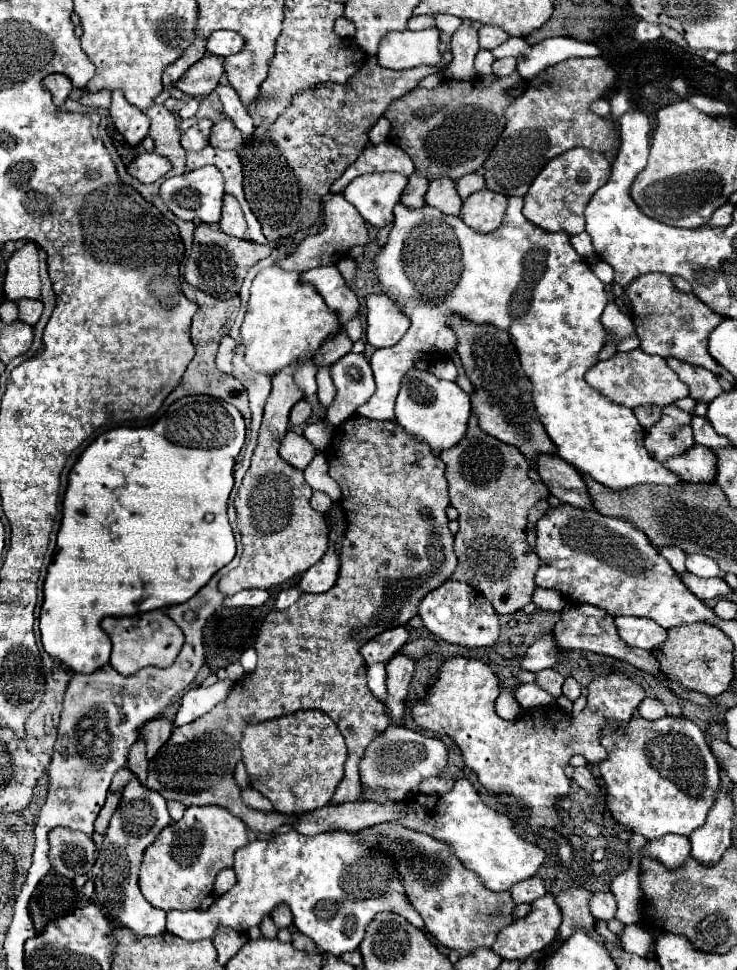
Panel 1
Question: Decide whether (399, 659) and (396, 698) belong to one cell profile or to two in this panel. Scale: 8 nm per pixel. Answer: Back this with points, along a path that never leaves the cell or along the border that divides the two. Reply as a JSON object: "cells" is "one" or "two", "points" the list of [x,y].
{"cells":"one","points":[[395,679]]}

